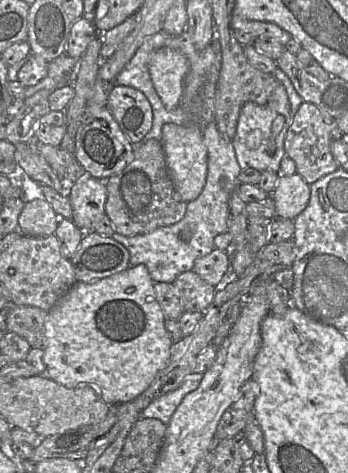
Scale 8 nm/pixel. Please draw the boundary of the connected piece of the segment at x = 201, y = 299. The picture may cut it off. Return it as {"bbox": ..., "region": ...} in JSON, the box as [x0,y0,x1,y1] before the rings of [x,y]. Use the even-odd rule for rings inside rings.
{"bbox":[172,270,216,313],"region":[[[192,270],[180,274],[172,284],[185,312],[205,313],[216,293],[214,286]]]}

